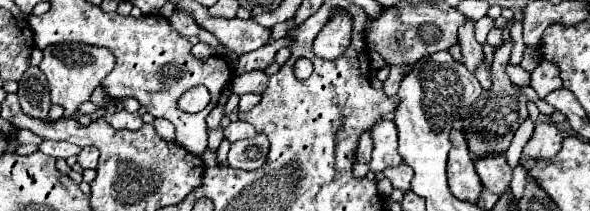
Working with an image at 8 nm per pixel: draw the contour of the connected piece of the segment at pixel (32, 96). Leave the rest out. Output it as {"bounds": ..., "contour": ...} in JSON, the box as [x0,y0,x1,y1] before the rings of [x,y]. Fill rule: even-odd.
{"bounds":[19,68,51,120],"contour":[[[27,68],[23,78],[19,80],[19,102],[21,108],[27,116],[39,118],[39,120],[49,120],[49,108],[51,108],[51,98],[49,98],[49,86],[47,78],[39,68]]]}

